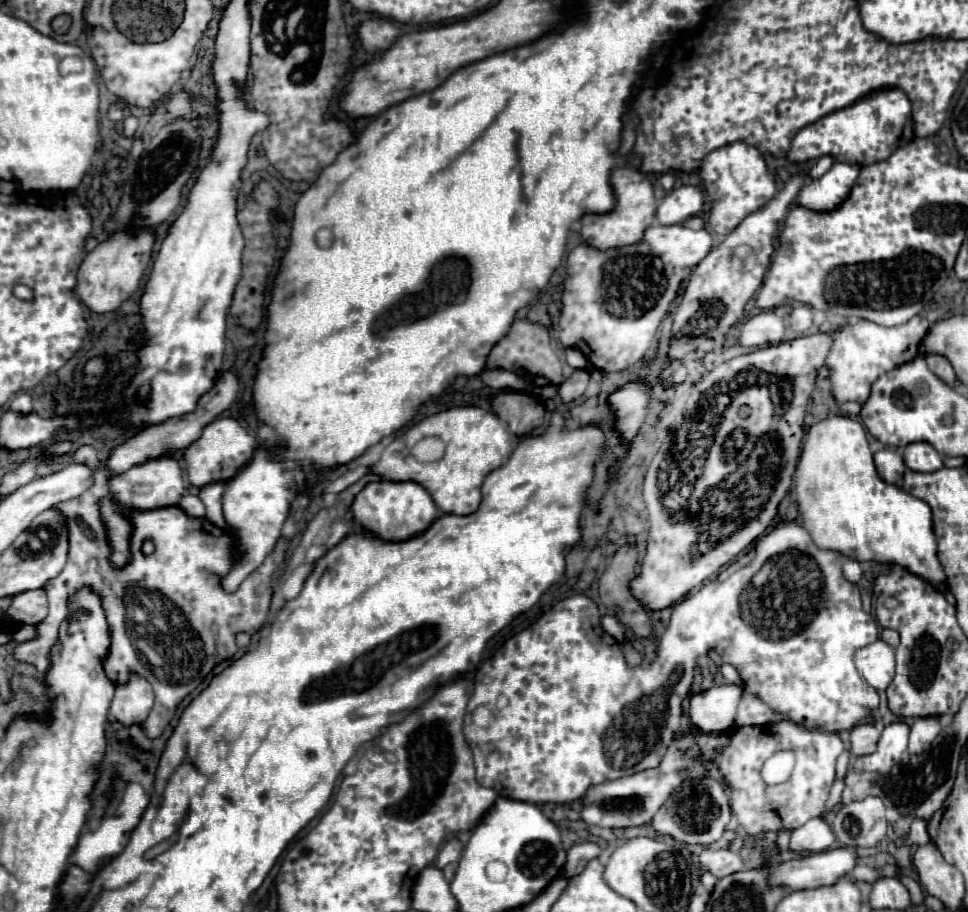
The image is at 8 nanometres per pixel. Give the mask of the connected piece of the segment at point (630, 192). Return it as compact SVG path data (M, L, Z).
M618 167L612 173L612 185L616 191L616 209L608 215L582 217L582 239L590 247L600 251L618 249L642 241L644 231L654 223L654 215L656 215L656 197L654 197L652 183L640 171Z

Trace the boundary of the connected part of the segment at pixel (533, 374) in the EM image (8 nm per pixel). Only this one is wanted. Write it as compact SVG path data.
M516 319L510 333L494 345L488 357L488 369L506 369L518 373L522 379L534 383L534 385L560 385L564 381L562 375L562 363L556 355L556 351L550 345L550 333L544 325L534 325L528 321Z

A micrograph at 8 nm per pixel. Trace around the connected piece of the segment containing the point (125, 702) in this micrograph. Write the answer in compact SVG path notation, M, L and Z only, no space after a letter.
M132 671L126 683L116 685L116 695L112 699L110 713L122 725L140 725L146 721L152 705L154 705L152 685L142 675Z

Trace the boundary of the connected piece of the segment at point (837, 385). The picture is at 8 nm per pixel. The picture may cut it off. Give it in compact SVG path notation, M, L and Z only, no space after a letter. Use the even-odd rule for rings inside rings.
M916 315L904 325L898 327L880 327L870 321L856 321L842 329L836 329L832 335L832 347L826 357L826 367L830 371L830 381L834 391L870 391L872 383L888 373L890 369L912 361L918 355L918 345L926 335L930 323L926 317ZM856 375L864 375L856 377Z

